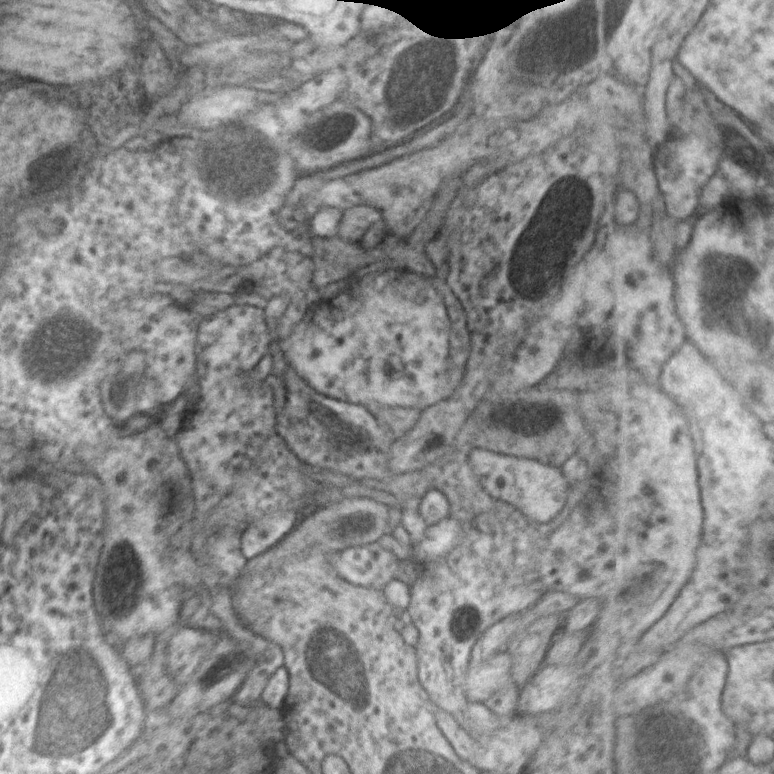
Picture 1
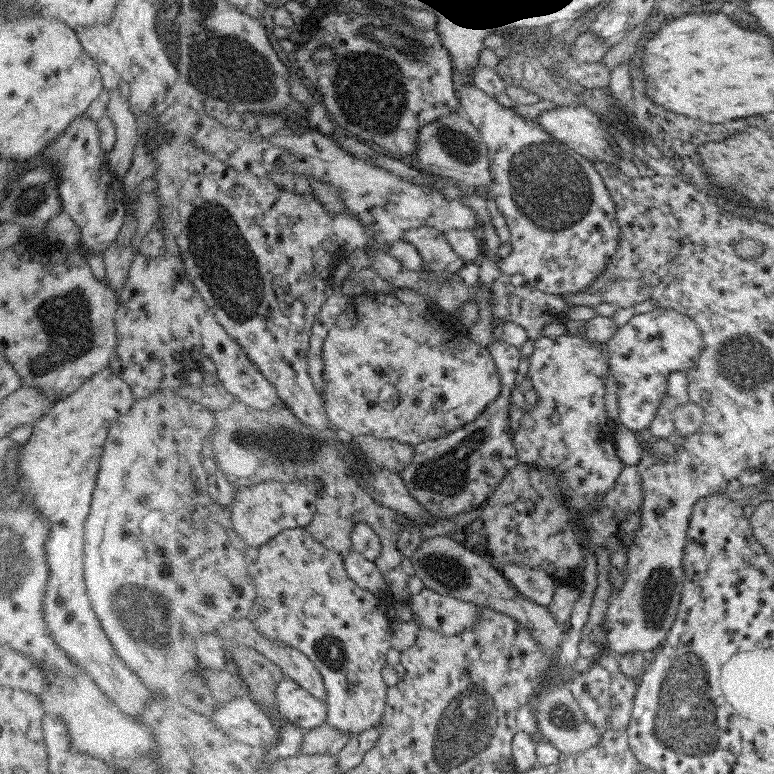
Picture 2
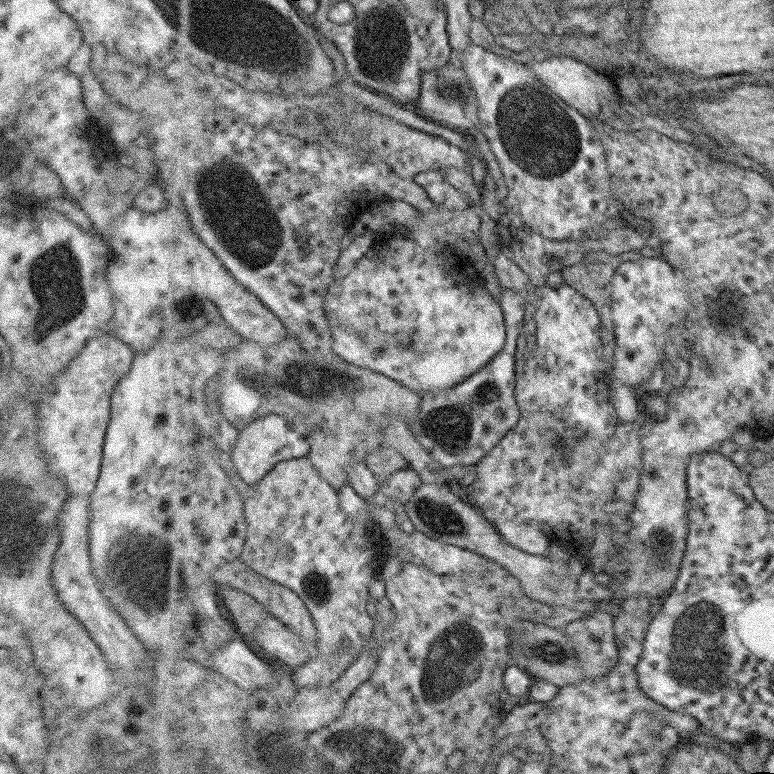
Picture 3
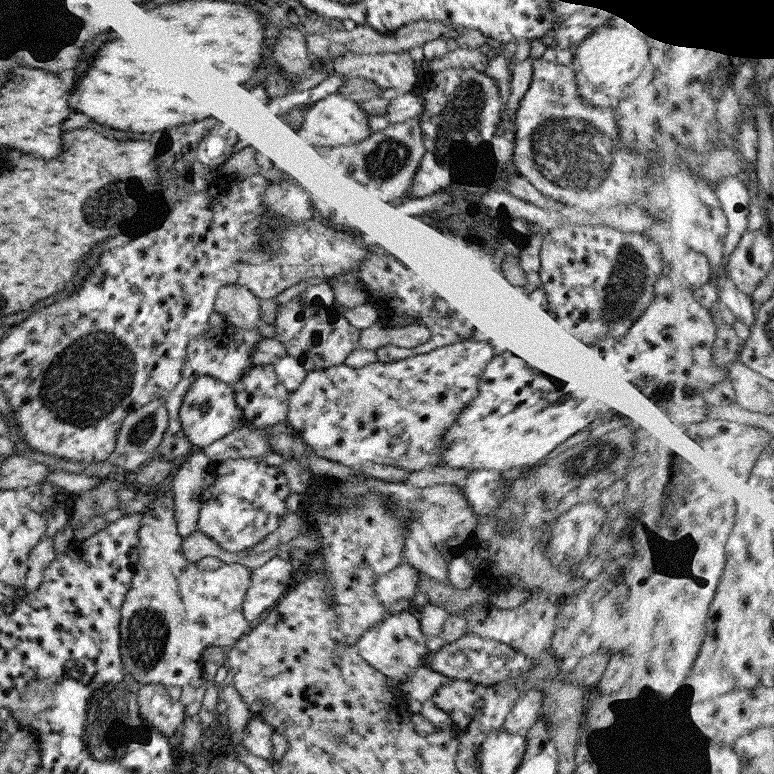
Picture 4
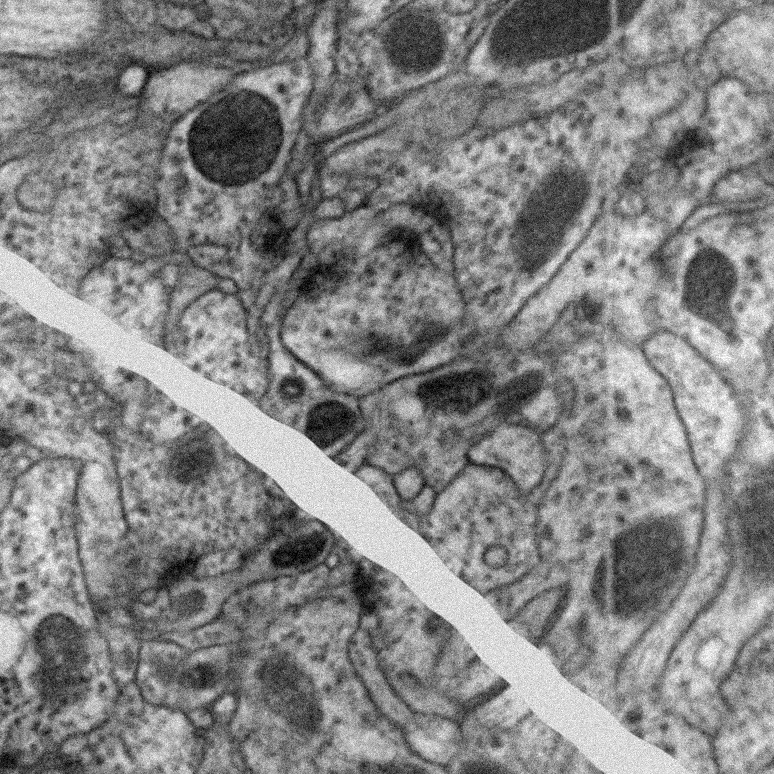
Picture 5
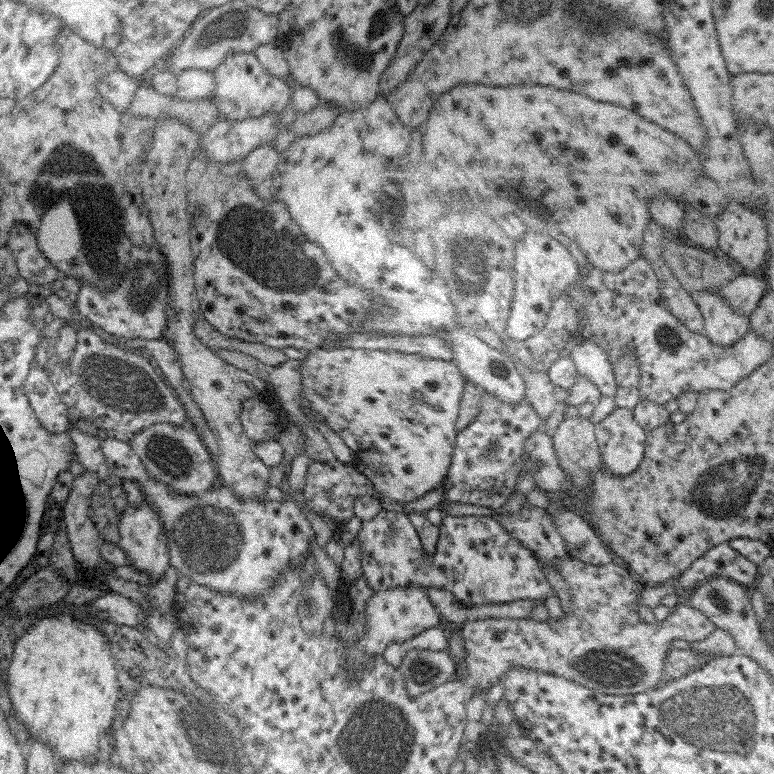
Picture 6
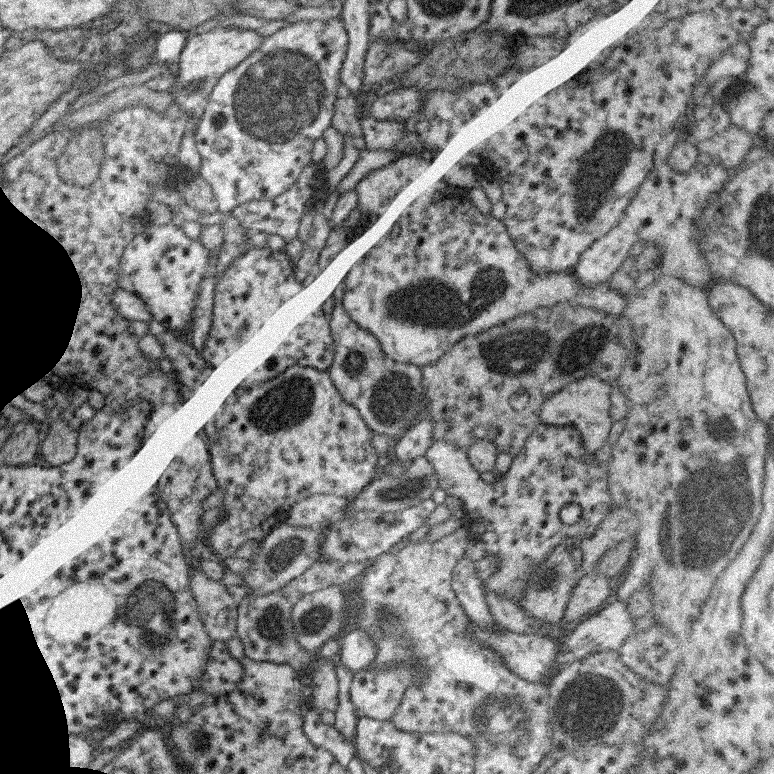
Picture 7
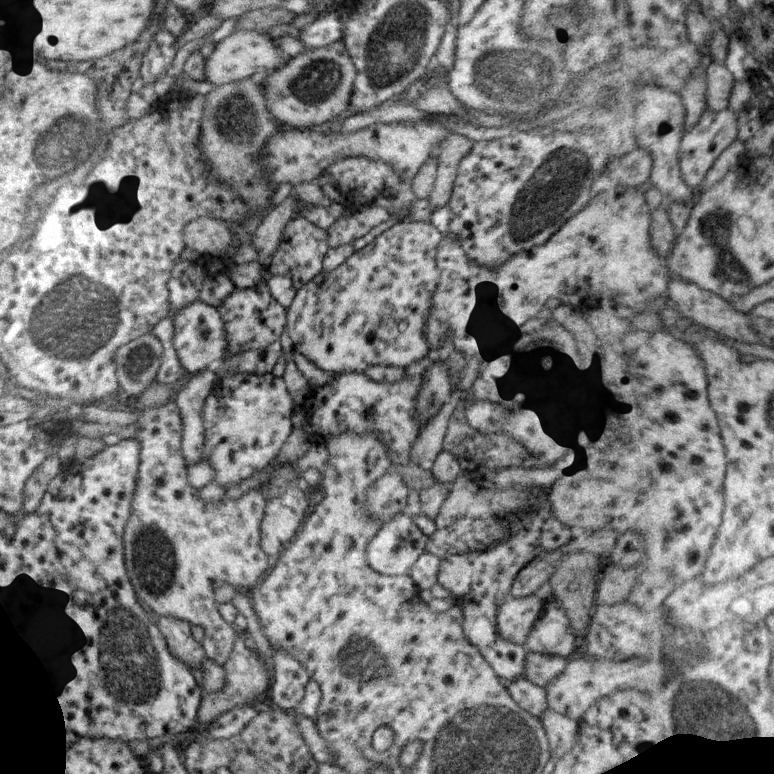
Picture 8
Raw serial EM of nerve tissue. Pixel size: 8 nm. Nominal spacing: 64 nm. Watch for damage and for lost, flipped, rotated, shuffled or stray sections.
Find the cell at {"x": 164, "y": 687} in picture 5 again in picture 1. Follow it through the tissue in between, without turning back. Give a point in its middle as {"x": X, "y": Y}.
{"x": 36, "y": 344}

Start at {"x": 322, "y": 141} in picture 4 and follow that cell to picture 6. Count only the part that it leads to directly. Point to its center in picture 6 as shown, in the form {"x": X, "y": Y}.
{"x": 142, "y": 537}

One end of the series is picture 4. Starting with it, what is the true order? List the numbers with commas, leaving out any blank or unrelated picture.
4, 8, 6, 1, 2, 3, 5, 7

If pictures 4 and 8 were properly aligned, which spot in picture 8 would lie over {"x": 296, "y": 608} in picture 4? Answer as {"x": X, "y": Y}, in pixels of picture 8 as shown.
{"x": 311, "y": 536}

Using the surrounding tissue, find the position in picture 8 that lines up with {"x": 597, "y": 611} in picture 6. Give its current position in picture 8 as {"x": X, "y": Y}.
{"x": 210, "y": 541}

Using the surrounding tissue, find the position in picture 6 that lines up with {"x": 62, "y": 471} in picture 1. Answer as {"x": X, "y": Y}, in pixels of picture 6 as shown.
{"x": 494, "y": 719}

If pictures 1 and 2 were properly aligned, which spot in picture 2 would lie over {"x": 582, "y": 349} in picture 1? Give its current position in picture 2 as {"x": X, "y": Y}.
{"x": 201, "y": 371}

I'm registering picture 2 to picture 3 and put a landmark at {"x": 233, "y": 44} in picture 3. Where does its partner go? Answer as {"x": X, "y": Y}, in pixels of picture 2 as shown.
{"x": 220, "y": 82}

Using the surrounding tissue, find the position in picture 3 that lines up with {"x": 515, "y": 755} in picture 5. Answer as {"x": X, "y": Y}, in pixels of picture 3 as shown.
{"x": 238, "y": 717}

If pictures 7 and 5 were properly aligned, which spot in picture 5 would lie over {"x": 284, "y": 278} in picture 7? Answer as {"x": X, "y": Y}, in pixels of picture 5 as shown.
{"x": 236, "y": 322}

